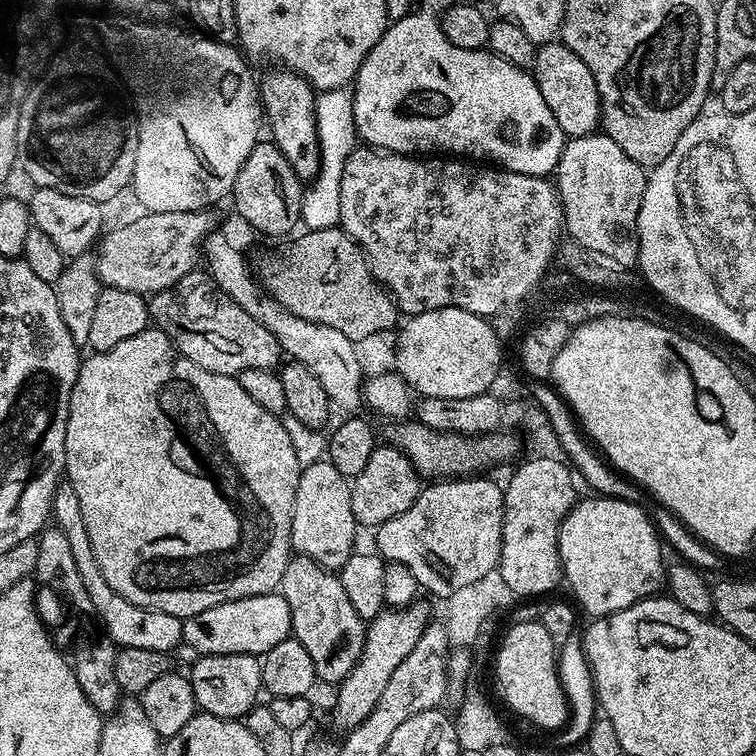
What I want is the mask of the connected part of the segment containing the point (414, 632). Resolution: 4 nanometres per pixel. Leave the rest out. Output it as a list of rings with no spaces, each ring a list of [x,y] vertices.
[[[417,598],[412,604],[405,608],[388,608],[385,611],[367,621],[364,633],[364,652],[358,658],[354,670],[346,679],[341,680],[336,692],[336,705],[332,708],[332,724],[341,728],[341,733],[347,734],[353,728],[357,728],[363,720],[378,706],[378,698],[382,698],[382,690],[386,690],[386,682],[390,682],[394,670],[410,650],[418,644],[418,638],[428,629],[433,619],[432,608],[424,601],[424,598]]]

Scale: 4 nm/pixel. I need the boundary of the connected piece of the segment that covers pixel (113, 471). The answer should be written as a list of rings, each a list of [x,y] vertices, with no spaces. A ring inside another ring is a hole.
[[[143,328],[134,334],[134,338],[118,342],[114,350],[92,352],[83,357],[74,390],[70,394],[70,410],[66,422],[66,482],[74,486],[78,493],[86,534],[90,537],[94,558],[98,558],[98,570],[102,570],[102,578],[110,582],[110,590],[134,602],[134,606],[148,608],[151,612],[174,614],[179,620],[185,621],[194,614],[202,614],[202,610],[210,610],[210,606],[222,606],[222,602],[234,602],[277,591],[282,582],[282,574],[286,574],[286,566],[293,555],[292,511],[300,469],[283,419],[275,412],[262,410],[262,406],[258,406],[258,402],[254,402],[254,398],[242,390],[237,377],[214,374],[190,362],[190,358],[183,356],[173,346],[170,337],[159,328]]]

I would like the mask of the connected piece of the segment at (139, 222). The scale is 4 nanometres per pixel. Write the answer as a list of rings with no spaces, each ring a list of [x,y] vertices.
[[[211,209],[147,211],[109,233],[107,231],[97,243],[98,252],[94,254],[101,285],[143,296],[168,289],[199,265],[204,243],[217,227],[213,214]]]

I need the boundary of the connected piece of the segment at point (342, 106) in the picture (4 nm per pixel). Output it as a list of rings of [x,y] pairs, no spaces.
[[[351,87],[322,92],[316,98],[316,125],[320,143],[320,172],[315,180],[307,185],[304,202],[300,205],[300,218],[308,230],[322,230],[339,225],[342,210],[342,170],[352,151],[358,146],[354,126],[354,106]]]

